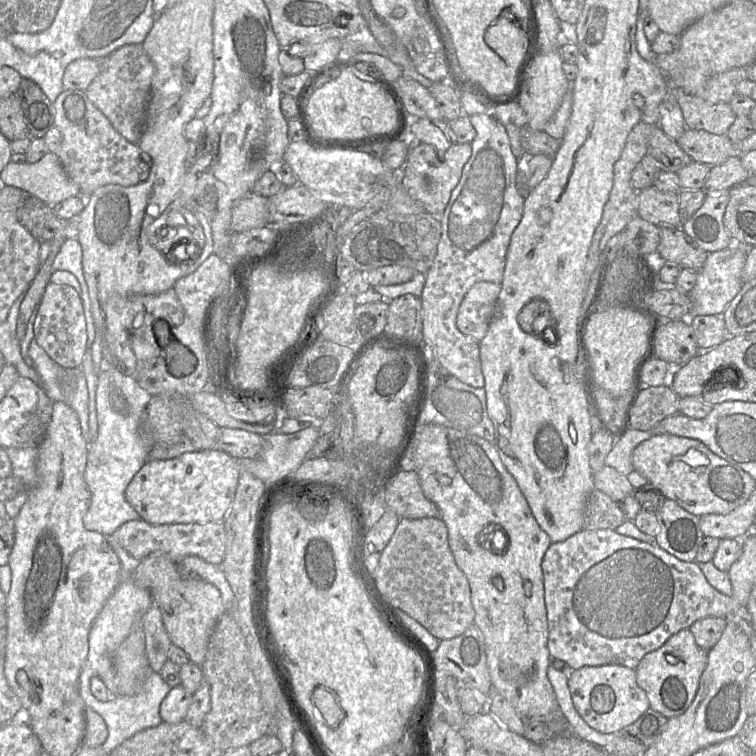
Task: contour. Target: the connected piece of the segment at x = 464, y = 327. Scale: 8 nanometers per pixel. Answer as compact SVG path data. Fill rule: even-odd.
M480 281L465 294L457 315L457 327L466 336L480 342L486 335L501 283Z

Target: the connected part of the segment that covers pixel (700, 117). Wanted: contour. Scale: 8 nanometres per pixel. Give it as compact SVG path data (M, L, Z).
M673 84L672 92L679 103L688 129L705 130L717 135L728 134L737 117L730 104L707 102L702 97L686 93Z

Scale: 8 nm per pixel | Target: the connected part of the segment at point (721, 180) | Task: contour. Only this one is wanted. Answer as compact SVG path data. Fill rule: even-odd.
M737 153L722 164L711 166L703 190L708 193L732 189L745 183L750 175L742 164L741 154Z

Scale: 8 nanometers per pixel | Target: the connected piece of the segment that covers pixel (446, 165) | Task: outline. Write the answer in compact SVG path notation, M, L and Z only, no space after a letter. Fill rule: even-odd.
M414 142L403 166L405 191L412 199L423 205L425 212L440 221L471 153L471 143L455 144L442 150L427 143Z

